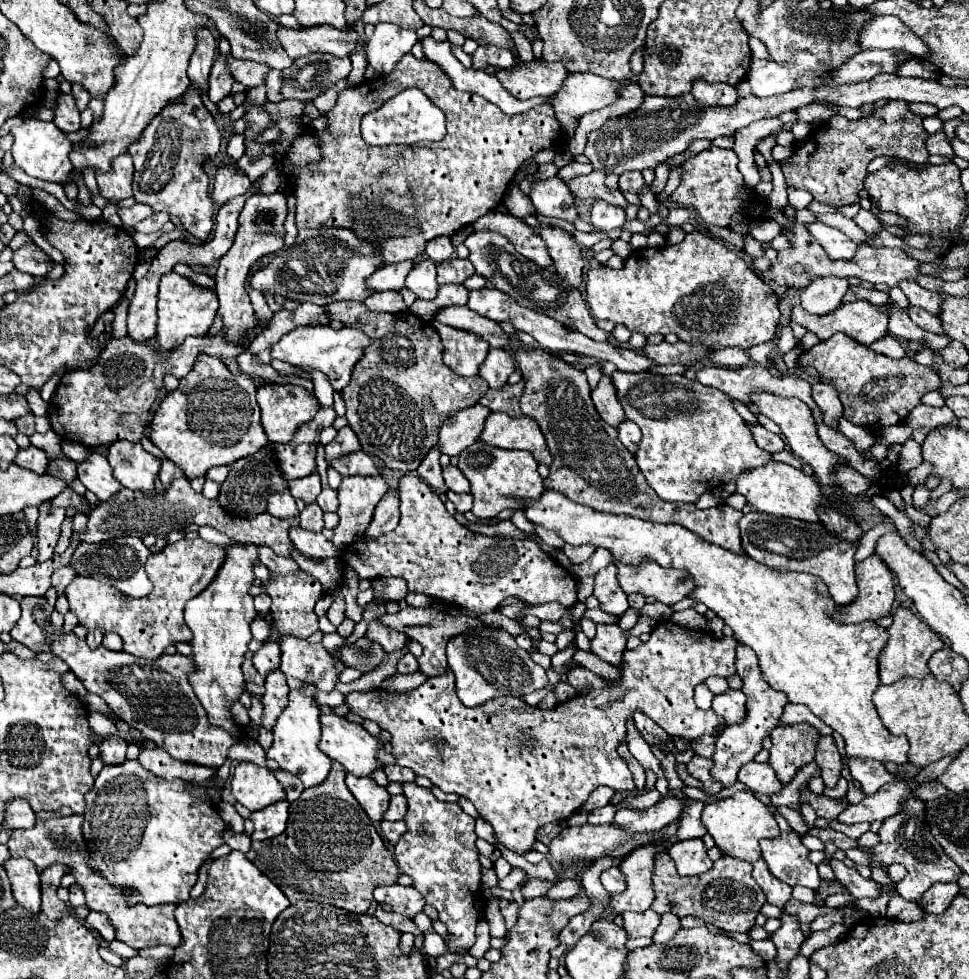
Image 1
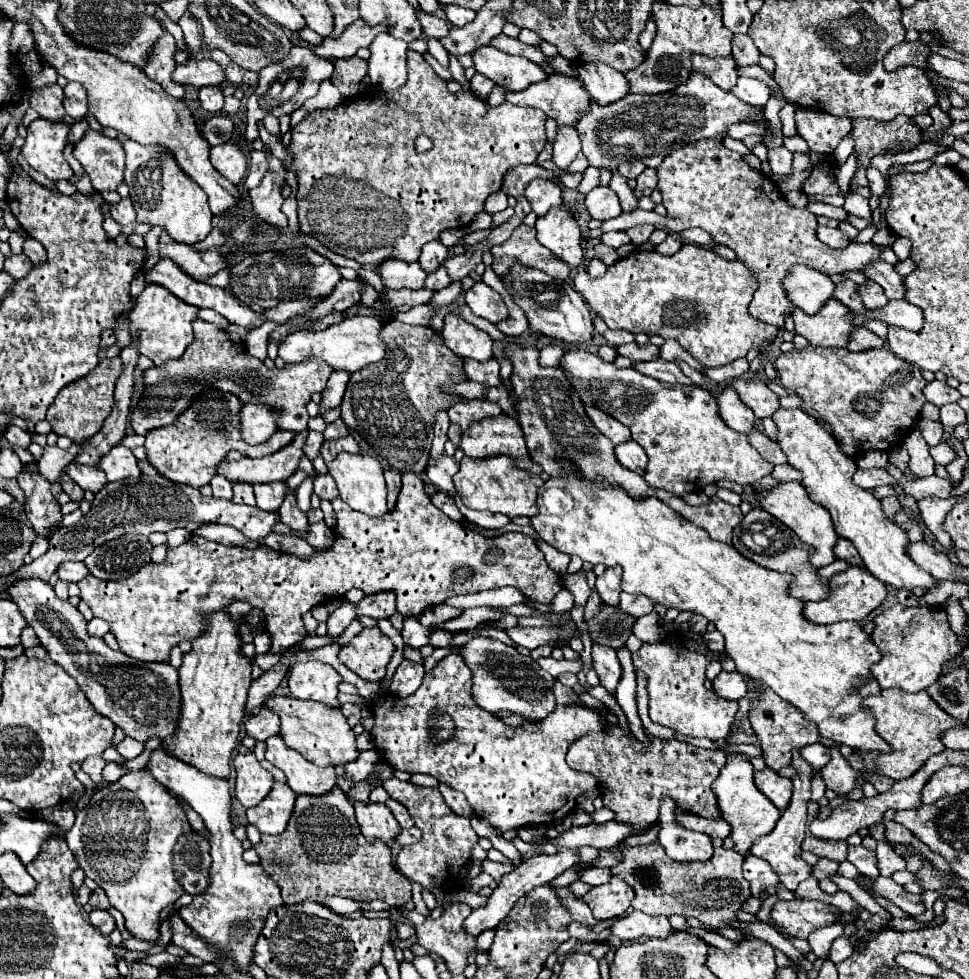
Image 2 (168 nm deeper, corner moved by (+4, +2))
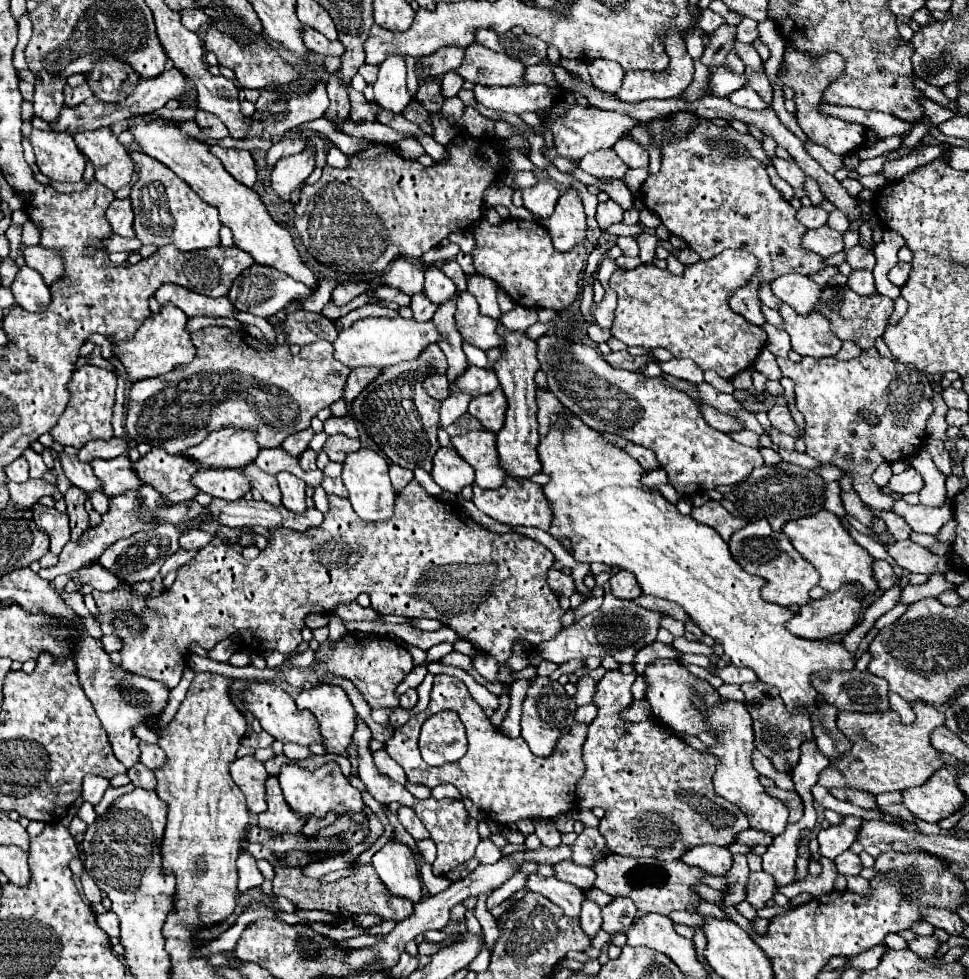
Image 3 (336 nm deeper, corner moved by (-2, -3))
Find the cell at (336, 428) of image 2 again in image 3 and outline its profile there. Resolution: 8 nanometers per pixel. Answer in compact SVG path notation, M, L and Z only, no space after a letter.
M345 415L345 417L329 417L325 421L325 433L327 435L343 433L347 437L357 437L357 425L355 425L355 421L353 421L351 415Z

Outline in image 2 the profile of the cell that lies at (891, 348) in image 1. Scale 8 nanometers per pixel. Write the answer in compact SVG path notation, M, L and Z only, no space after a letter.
M859 326L855 332L853 332L853 336L851 336L851 340L849 340L849 350L853 350L853 352L861 352L861 350L871 350L871 348L883 348L885 346L885 340L881 340L877 334L873 334L871 330L867 330L867 328L863 328L863 326Z

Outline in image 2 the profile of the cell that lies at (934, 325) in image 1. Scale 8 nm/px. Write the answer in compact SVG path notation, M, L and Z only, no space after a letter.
M891 300L889 306L885 306L885 310L869 310L863 316L853 314L855 324L861 326L867 318L879 318L891 326L901 326L905 330L921 330L923 326L923 310L907 300Z

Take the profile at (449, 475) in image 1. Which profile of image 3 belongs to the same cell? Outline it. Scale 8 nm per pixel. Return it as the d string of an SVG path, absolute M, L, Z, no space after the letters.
M441 447L433 457L431 475L443 491L459 493L465 485L471 485L475 473L463 459L459 459L459 455L453 449Z

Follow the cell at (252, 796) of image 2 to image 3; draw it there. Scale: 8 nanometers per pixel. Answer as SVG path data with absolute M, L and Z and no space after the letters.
M247 755L247 757L235 759L229 767L229 773L231 773L231 779L243 791L243 795L247 797L247 809L257 815L267 811L267 803L265 803L267 771L265 771L265 765L261 761L257 761L255 757Z

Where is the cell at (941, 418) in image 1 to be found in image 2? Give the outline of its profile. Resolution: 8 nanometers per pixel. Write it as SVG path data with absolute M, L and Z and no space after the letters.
M921 416L917 422L915 422L915 428L921 432L921 436L925 438L925 442L929 446L937 446L943 438L943 424L941 420L929 420L925 416Z

